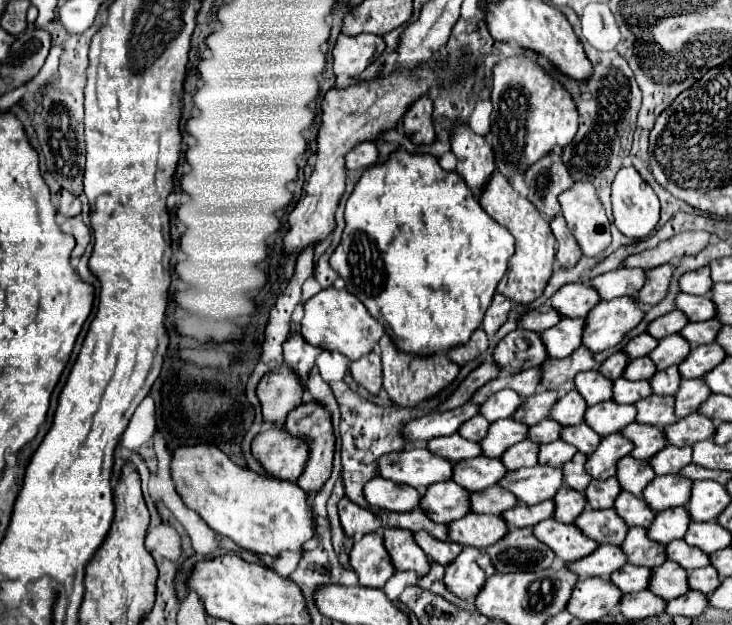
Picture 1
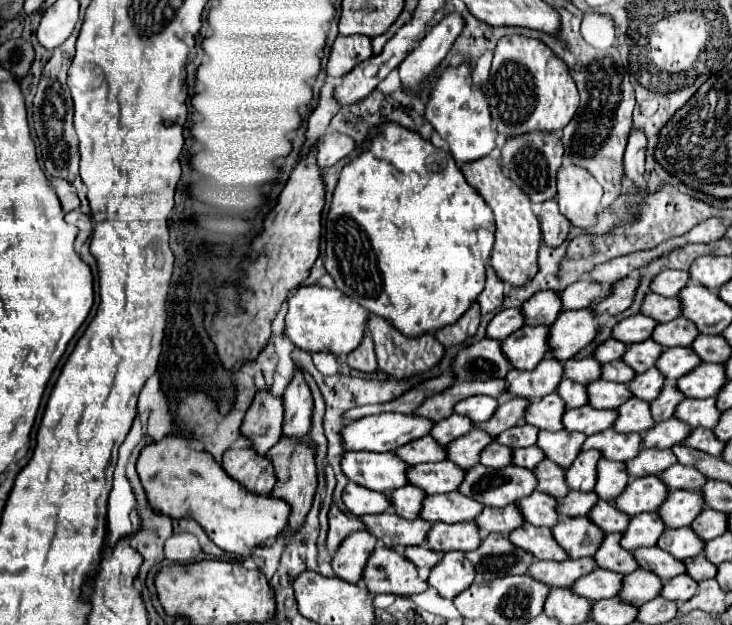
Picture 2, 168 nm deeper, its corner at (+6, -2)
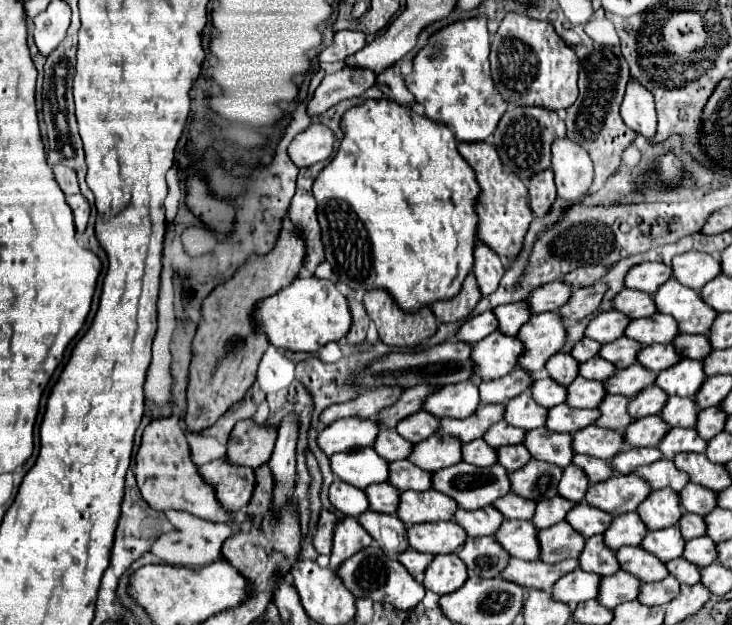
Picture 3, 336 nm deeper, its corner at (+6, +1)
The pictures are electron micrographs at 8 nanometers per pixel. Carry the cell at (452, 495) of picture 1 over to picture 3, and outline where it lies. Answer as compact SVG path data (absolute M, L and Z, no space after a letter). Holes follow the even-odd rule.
M377 483L373 487L367 487L367 499L369 499L369 509L379 511L379 513L395 513L399 505L399 491L391 483Z

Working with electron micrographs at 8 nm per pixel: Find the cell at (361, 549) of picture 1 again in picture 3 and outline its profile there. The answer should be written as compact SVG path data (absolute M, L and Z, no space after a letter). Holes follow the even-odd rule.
M343 517L333 535L333 551L331 551L331 569L335 571L345 559L355 555L357 551L369 547L373 537L357 523L355 517Z

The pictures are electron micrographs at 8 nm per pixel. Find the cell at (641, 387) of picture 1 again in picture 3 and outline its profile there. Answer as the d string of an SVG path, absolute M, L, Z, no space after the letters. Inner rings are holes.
M577 377L569 387L567 387L567 405L577 407L577 409L597 409L599 403L605 399L607 389L603 381L589 381L585 377Z

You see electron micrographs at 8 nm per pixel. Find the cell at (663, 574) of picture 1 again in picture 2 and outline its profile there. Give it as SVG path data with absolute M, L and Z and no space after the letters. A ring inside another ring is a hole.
M639 568L633 574L623 576L621 592L617 594L617 598L621 598L621 602L625 604L639 608L643 602L657 598L659 590L661 590L661 580L655 574L649 574L649 570Z

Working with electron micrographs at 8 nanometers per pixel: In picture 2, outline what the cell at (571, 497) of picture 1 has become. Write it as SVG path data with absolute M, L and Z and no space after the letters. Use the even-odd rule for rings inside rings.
M533 492L529 494L529 498L521 498L521 502L517 502L515 506L519 506L525 522L533 524L533 526L553 526L559 516L555 510L555 498L549 498L543 492Z

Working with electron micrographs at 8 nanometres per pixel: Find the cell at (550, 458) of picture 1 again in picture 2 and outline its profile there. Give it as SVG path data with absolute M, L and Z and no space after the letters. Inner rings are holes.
M531 446L531 448L517 448L517 450L513 450L513 462L511 464L533 470L541 460L545 460L545 454L537 446Z

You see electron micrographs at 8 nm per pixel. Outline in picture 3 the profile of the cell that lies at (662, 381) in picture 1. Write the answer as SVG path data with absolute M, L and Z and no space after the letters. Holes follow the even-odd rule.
M635 363L627 369L615 371L615 375L611 379L607 379L605 383L607 383L607 391L633 399L633 395L637 395L645 387L651 387L655 383L655 379L657 379L657 373L647 371L641 363Z

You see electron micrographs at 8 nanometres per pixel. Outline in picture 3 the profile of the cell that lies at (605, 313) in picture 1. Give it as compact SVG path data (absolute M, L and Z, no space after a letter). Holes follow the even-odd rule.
M541 313L533 315L525 327L517 333L525 343L525 353L519 359L519 365L531 373L545 367L549 357L559 353L567 341L567 327L559 313Z

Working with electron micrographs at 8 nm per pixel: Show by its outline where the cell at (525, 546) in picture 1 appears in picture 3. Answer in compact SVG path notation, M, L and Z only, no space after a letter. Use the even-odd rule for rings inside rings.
M467 537L457 555L465 561L471 573L485 579L499 577L511 559L511 555L493 537Z

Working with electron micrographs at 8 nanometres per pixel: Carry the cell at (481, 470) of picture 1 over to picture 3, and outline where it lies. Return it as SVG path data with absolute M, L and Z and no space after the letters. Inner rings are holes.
M393 461L389 465L389 483L399 491L429 491L433 489L433 473L423 471L411 461Z

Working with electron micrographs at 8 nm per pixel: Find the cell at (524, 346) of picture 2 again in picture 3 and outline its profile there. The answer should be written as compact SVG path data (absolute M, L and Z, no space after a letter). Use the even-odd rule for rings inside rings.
M495 331L493 335L479 341L473 349L473 359L477 359L479 369L477 377L489 381L511 373L519 365L523 351L525 345L519 337L509 337L501 331Z

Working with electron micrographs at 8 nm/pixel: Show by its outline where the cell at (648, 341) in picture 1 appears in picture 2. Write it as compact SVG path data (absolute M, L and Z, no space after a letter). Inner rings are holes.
M609 338L609 340L601 342L601 344L595 348L593 358L597 358L597 362L601 362L601 364L607 364L607 362L619 360L619 358L625 354L625 348L627 348L627 346L625 346L623 342Z

